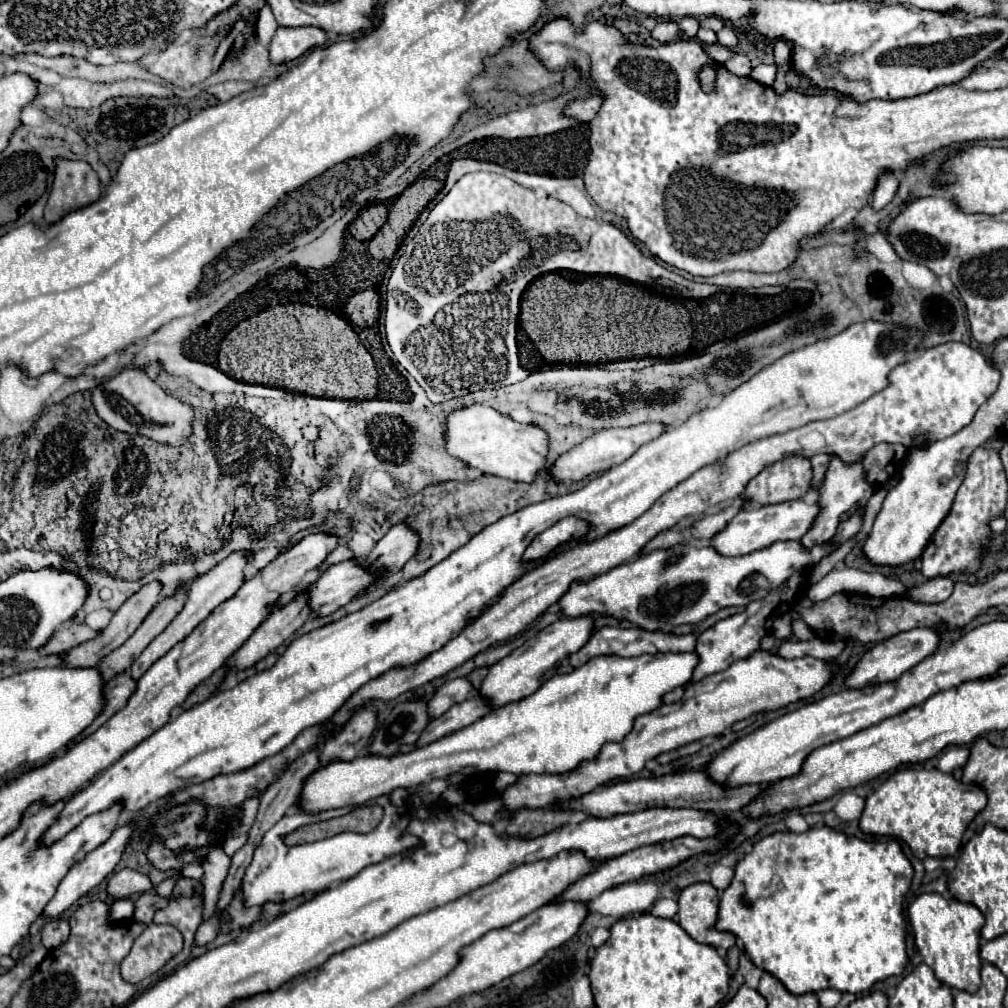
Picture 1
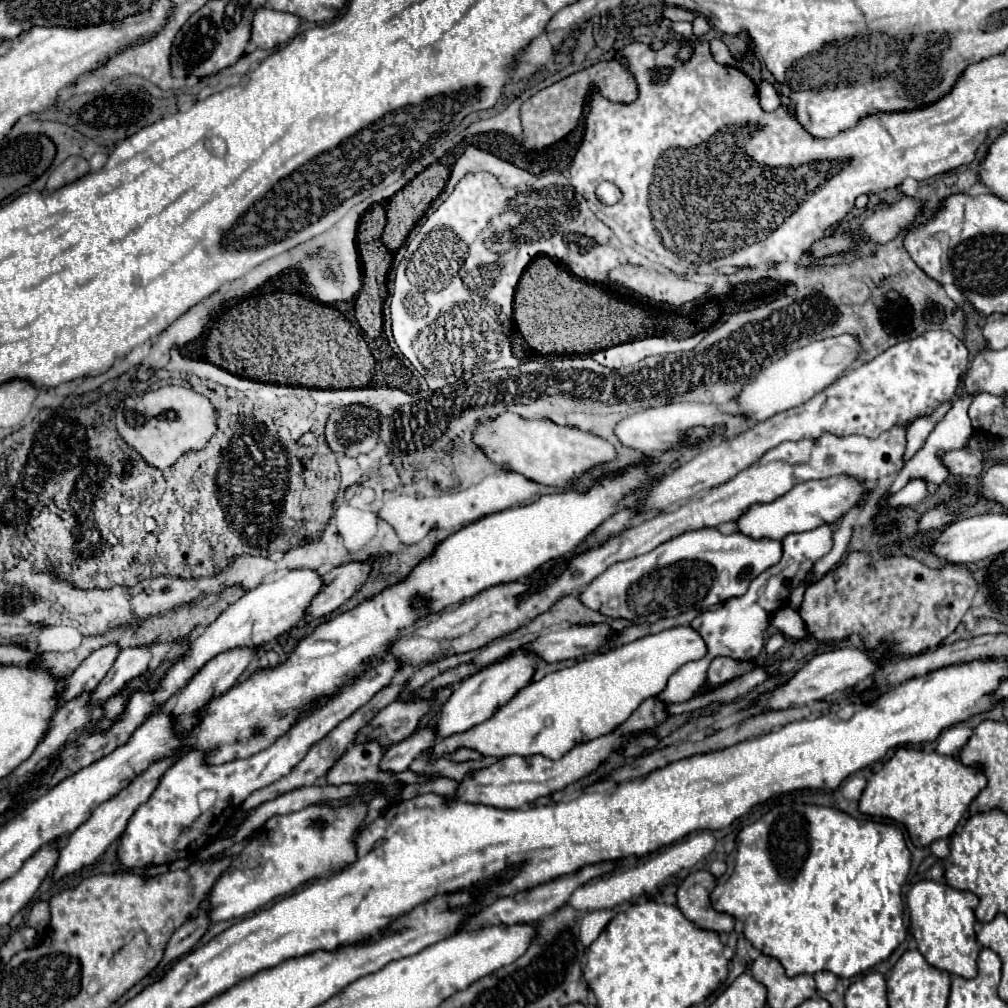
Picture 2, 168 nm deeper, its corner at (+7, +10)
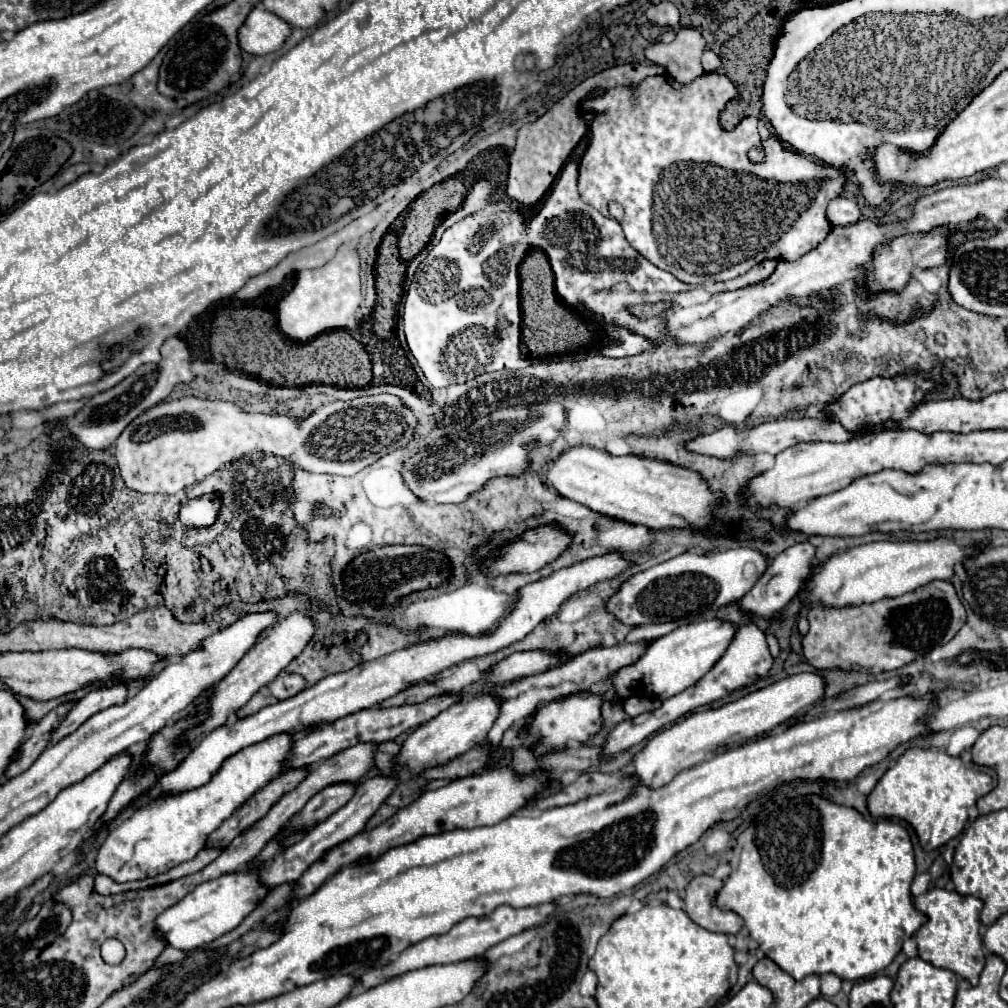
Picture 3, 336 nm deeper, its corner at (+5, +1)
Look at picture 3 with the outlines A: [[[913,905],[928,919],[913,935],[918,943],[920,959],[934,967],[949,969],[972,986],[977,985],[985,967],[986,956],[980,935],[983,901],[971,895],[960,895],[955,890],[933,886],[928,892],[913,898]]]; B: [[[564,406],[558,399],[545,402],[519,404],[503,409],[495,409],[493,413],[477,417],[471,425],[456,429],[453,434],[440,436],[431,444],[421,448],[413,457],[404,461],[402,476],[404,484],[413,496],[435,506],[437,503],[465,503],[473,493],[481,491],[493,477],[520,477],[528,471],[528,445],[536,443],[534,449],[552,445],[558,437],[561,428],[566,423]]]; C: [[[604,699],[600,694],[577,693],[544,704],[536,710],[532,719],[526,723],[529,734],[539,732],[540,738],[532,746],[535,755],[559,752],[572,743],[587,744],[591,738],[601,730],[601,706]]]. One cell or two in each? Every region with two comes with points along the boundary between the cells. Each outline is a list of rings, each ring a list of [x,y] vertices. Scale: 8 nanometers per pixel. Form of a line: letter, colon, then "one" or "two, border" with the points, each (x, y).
A: one
B: one
C: one

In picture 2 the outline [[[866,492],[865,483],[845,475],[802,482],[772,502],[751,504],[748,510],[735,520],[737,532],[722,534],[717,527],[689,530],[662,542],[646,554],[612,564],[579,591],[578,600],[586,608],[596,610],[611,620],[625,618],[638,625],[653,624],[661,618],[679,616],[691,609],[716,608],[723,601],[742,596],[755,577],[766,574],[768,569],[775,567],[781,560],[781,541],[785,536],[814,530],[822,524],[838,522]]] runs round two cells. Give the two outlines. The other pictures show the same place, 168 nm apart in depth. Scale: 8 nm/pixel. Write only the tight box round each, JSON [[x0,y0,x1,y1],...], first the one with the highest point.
[[735,475,866,541],[578,527,783,624]]

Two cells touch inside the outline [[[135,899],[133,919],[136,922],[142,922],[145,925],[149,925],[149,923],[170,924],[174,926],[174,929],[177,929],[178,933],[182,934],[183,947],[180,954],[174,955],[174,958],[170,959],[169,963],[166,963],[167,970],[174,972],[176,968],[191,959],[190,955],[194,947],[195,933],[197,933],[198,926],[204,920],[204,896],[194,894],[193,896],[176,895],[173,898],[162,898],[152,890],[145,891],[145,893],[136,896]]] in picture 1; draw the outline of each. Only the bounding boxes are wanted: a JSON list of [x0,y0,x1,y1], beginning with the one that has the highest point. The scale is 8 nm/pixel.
[[133,890,169,925],[152,895,204,972]]

